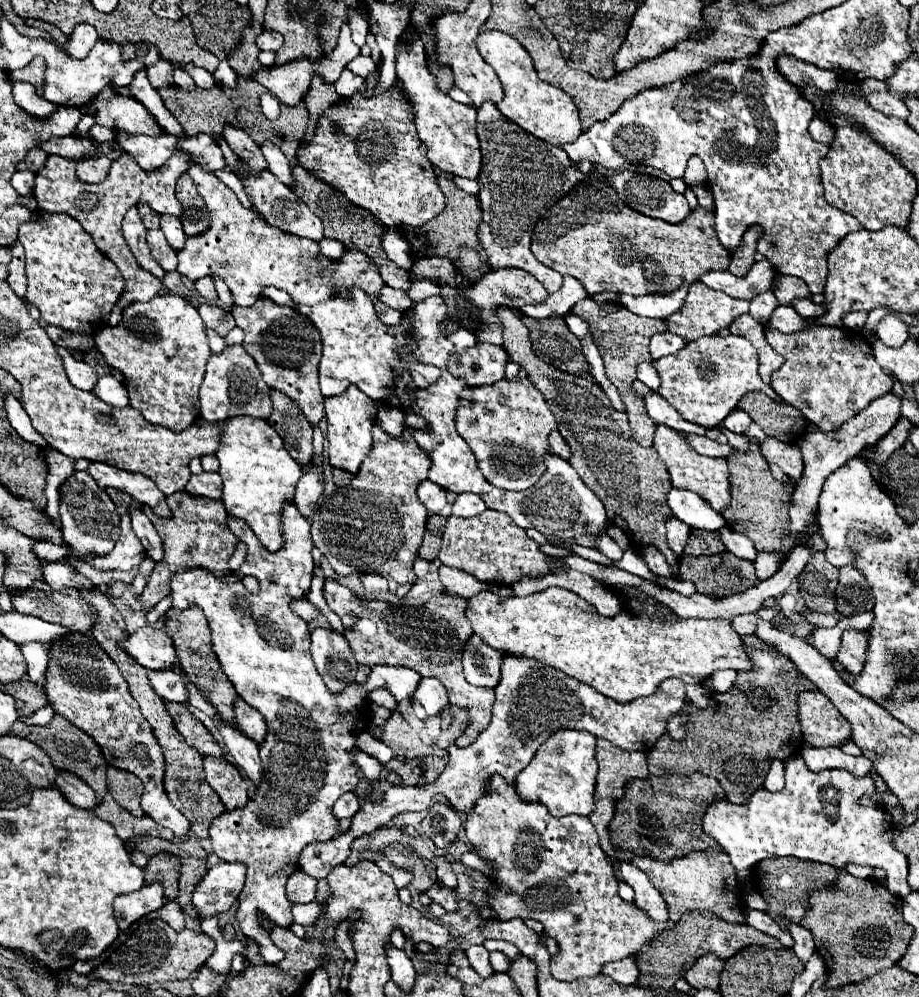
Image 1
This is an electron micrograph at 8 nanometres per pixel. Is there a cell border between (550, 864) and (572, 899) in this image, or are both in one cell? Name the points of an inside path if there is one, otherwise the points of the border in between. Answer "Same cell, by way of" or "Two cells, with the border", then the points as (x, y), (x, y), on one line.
Same cell, by way of (558, 883)

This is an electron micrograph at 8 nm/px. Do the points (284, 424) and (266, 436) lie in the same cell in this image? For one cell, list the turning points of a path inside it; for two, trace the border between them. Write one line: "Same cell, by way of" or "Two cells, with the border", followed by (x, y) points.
Two cells, with the border (267, 419), (267, 422), (277, 431), (277, 434), (281, 435), (285, 448), (302, 466), (302, 469)

